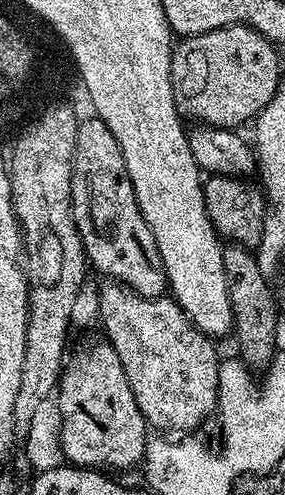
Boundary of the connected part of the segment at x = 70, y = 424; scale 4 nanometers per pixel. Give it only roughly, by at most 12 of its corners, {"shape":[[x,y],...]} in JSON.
{"shape":[[115,346],[66,360],[63,459],[142,464],[149,424]]}

